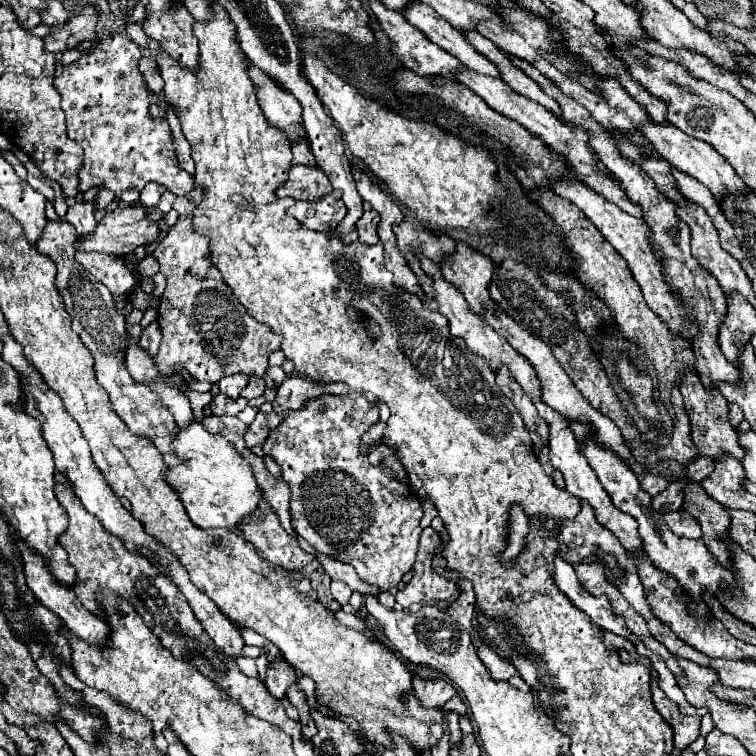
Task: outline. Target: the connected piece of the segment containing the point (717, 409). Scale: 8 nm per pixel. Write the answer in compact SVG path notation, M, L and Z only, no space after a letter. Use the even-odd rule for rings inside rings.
M685 374L681 384L681 394L685 400L685 412L691 420L691 438L699 450L699 454L707 454L707 456L725 456L725 452L729 452L729 456L741 460L741 446L737 444L737 430L731 426L729 418L727 418L727 400L721 396L721 392L713 392L709 394L703 384L699 382L699 378L695 374Z

